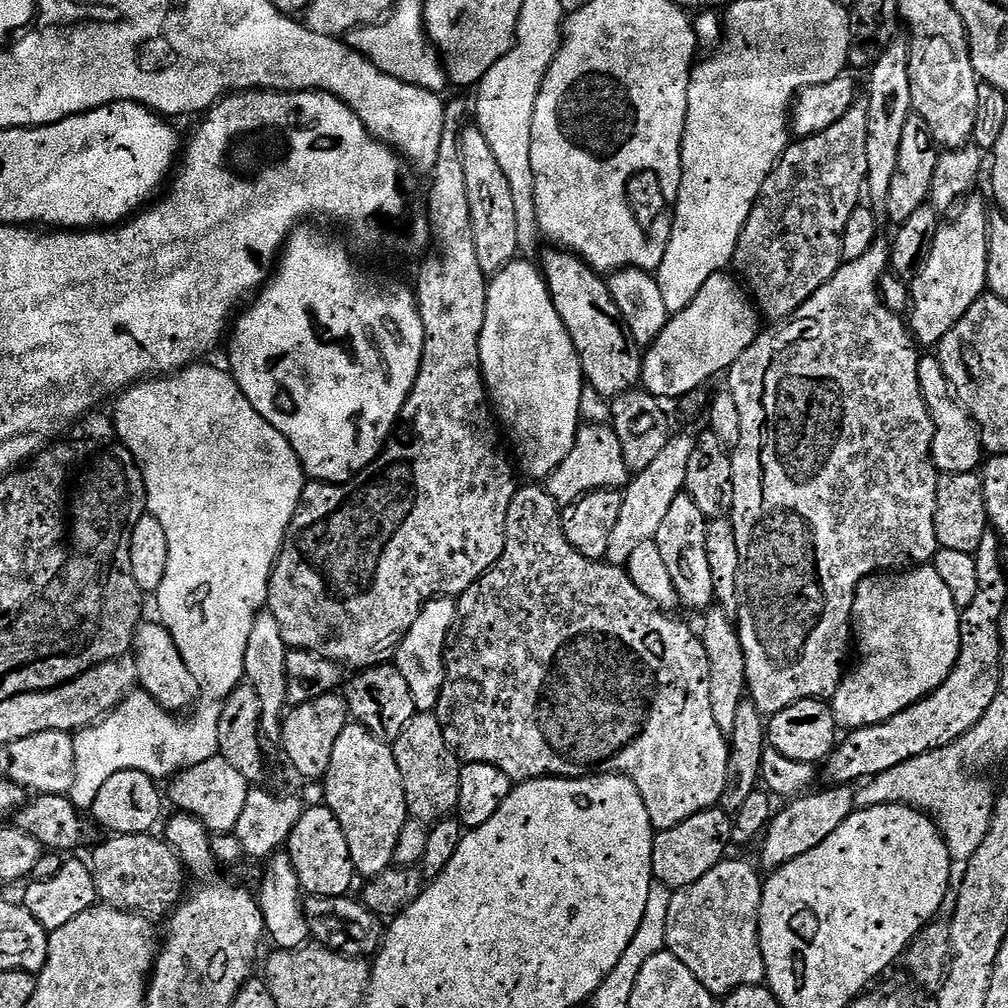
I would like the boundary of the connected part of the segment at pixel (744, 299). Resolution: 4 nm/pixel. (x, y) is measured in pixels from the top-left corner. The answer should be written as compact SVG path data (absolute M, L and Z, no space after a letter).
M715 272L690 306L671 315L662 334L647 347L641 361L641 385L661 400L679 400L703 387L714 374L731 368L761 330L759 311L743 285L731 273Z

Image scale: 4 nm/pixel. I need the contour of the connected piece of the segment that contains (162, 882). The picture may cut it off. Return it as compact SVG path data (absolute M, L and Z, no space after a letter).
M139 832L138 834L112 834L105 844L100 844L92 852L90 867L97 897L109 908L121 908L123 912L153 914L152 912L171 913L185 899L184 876L186 869L175 848L167 839L156 837L156 834Z

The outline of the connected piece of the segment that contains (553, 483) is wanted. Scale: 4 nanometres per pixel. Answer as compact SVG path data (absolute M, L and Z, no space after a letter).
M585 423L576 436L574 450L570 450L566 462L562 462L562 466L558 466L558 470L554 470L554 474L548 477L546 487L557 504L563 506L573 504L586 493L599 488L623 489L629 480L630 473L616 431L607 423Z

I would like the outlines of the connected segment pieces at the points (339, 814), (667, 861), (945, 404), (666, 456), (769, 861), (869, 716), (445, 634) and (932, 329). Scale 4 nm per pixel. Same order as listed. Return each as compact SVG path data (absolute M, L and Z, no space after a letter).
M350 722L342 734L338 734L338 742L334 742L334 754L330 754L330 770L322 777L323 784L323 803L332 811L334 818L338 818L342 834L346 834L355 875L371 878L393 867L398 838L402 838L402 830L410 817L406 790L402 786L402 770L398 770L398 762L394 762L392 744L381 740L361 724Z
M717 806L707 808L686 822L678 822L665 832L656 832L652 837L652 874L655 883L670 889L688 888L698 878L710 874L714 866L725 859L727 848L732 844L732 816Z
M921 355L918 366L918 382L922 386L922 398L926 398L930 418L936 427L932 443L932 460L936 463L936 471L949 476L976 472L986 456L984 443L980 440L980 429L977 428L976 421L973 420L969 412L957 400L939 359L935 355Z
M673 435L666 442L662 454L654 458L653 464L631 477L630 483L623 489L622 511L618 514L618 522L613 532L610 533L610 546L606 546L607 563L627 566L630 554L634 554L634 550L638 550L642 542L656 539L658 526L662 526L662 521L666 519L666 513L674 503L674 498L678 498L685 491L686 470L690 454L694 454L695 445L695 439L691 435L689 437Z
M824 786L821 789L821 792L812 790L795 797L785 803L788 805L781 812L779 809L773 815L758 844L761 869L781 868L786 866L786 862L794 862L794 858L802 858L802 854L814 850L814 846L822 846L822 842L826 842L826 838L830 838L830 834L834 834L834 830L838 830L838 826L842 826L842 822L846 822L846 818L856 811L856 794L851 787Z
M913 566L891 574L867 576L858 586L852 607L854 648L860 651L860 665L845 675L830 698L837 725L841 729L851 730L886 722L886 718L894 718L894 714L917 704L924 696L929 696L938 686L942 686L950 670L954 670L954 662L958 662L961 611L935 566Z
M437 598L428 601L414 626L406 634L406 638L396 651L394 666L406 678L406 686L410 686L410 694L414 698L417 713L432 712L440 701L440 692L444 689L444 665L446 649L450 637L458 623L458 604L452 598Z
M969 195L959 205L949 224L948 221L941 223L934 238L934 250L930 250L930 258L922 274L918 274L918 278L911 281L910 331L917 345L939 345L941 338L962 319L970 306L974 306L979 296L985 295L988 288L990 208L984 205L982 197L976 195Z

